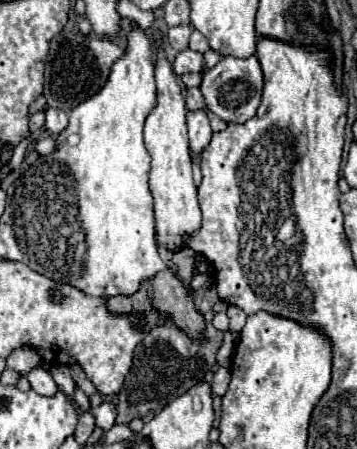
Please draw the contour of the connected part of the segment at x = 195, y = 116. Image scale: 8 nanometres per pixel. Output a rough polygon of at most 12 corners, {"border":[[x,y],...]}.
{"border":[[204,109],[188,111],[190,149],[200,155],[212,137]]}

